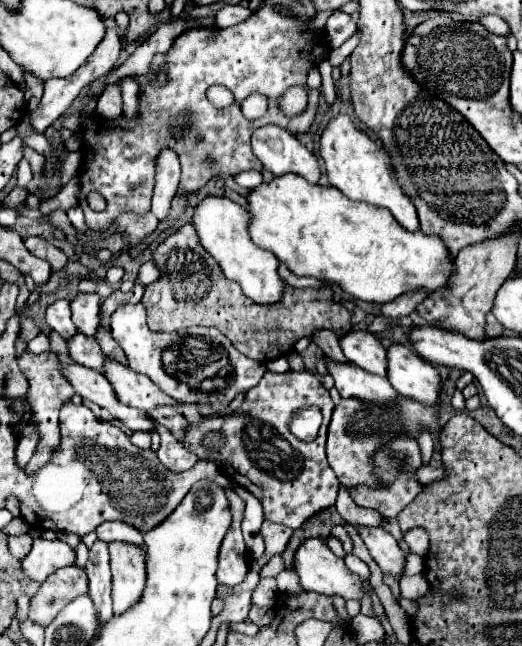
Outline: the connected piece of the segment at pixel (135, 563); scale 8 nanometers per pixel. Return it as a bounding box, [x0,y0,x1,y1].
[108,542,146,614]

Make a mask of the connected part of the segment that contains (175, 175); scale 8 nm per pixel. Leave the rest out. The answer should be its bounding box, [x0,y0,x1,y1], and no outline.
[152,148,180,220]

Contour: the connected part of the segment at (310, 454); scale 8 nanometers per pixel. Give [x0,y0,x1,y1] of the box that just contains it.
[184,372,340,528]

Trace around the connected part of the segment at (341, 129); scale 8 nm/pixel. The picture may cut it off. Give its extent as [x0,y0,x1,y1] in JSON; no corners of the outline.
[320,114,418,232]

